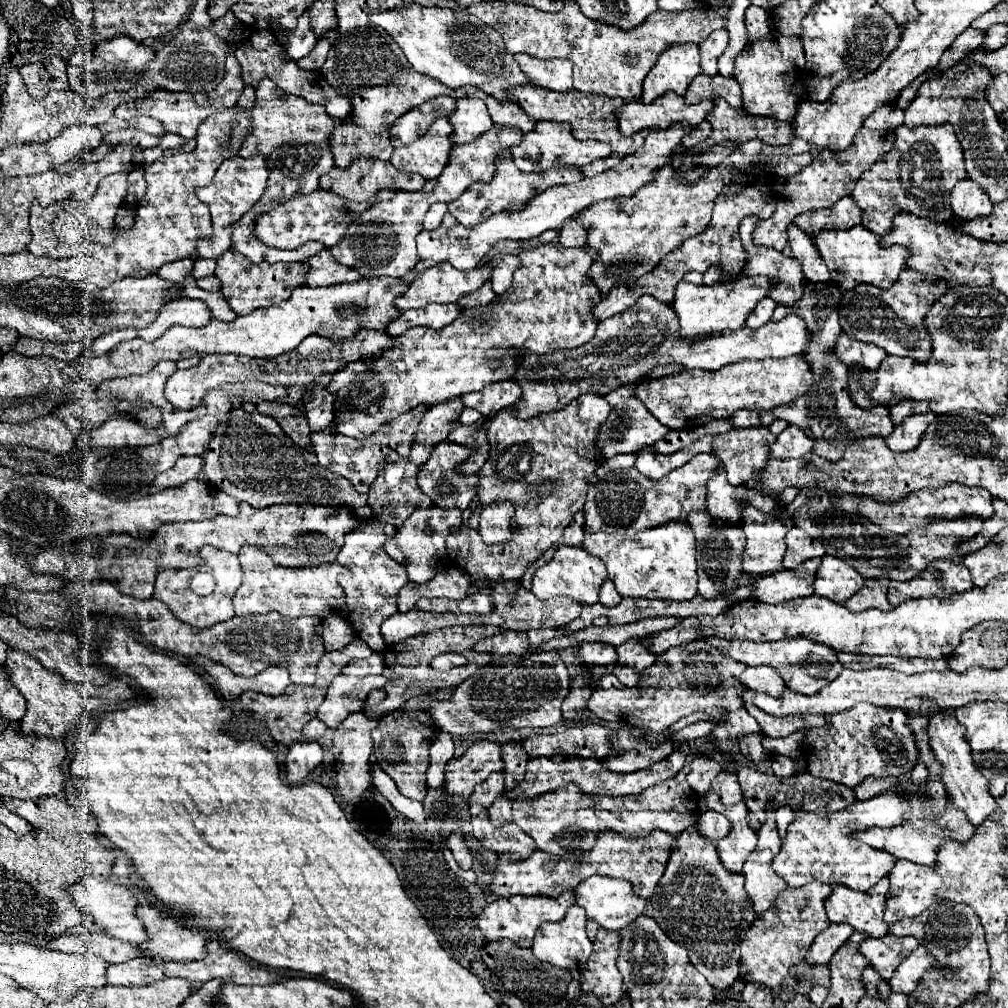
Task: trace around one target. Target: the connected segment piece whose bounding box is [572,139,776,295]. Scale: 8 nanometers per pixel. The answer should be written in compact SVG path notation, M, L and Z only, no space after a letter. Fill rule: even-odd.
M754 139L754 141L746 141L740 145L738 153L732 153L726 159L726 165L718 165L714 169L706 171L706 177L702 177L702 181L698 181L698 185L682 185L676 177L674 177L674 169L668 169L670 165L666 165L666 169L660 169L654 175L654 181L650 185L644 185L642 189L638 189L638 193L634 193L634 197L630 197L630 201L598 201L594 205L590 205L590 209L584 209L580 213L576 213L572 219L582 223L582 227L588 231L588 241L586 247L594 249L598 253L598 259L592 263L588 279L594 281L594 285L600 289L600 295L608 295L610 289L620 287L620 285L632 285L636 283L640 277L648 275L668 253L672 253L674 249L678 249L686 239L702 233L708 225L710 225L710 217L712 217L712 207L716 197L722 193L724 187L728 185L750 185L756 183L760 177L764 175L750 175L748 167L760 167L770 163L770 155L772 151L776 153L776 147L764 145L762 141Z

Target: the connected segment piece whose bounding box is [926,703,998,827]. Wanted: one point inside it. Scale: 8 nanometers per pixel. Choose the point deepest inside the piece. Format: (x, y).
(967, 788)

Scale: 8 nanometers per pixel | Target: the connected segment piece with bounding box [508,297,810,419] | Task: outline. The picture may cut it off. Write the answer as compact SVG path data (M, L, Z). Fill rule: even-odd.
M640 297L634 309L626 309L616 317L600 321L594 341L588 341L578 349L548 353L546 357L534 357L534 353L524 357L516 373L516 383L522 385L522 401L508 409L514 409L522 419L532 419L542 413L564 409L584 393L606 395L622 385L640 383L650 375L650 369L658 365L676 363L682 371L718 371L724 365L746 359L782 359L800 355L802 349L806 349L806 341L810 341L810 335L806 335L806 325L796 315L782 321L770 321L756 331L742 327L736 331L716 331L686 339L680 333L678 315L672 305L658 303L654 297Z

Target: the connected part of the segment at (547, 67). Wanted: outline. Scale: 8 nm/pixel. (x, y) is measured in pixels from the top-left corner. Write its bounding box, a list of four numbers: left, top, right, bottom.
[514,53,572,91]

